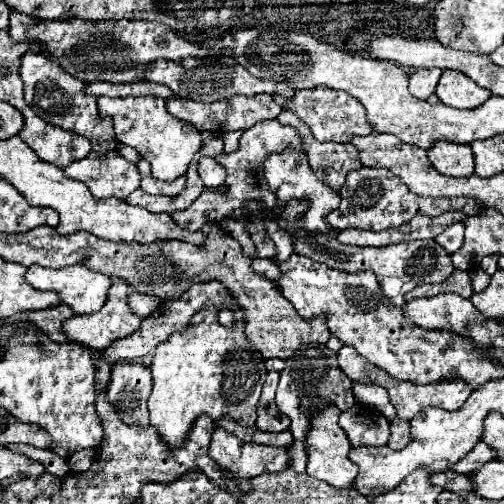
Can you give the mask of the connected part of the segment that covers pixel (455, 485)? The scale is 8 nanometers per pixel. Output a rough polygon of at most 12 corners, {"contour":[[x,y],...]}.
{"contour":[[456,471],[432,473],[432,483],[468,495],[472,477]]}

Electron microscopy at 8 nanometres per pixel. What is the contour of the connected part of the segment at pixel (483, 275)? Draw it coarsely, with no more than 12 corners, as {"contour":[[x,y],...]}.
{"contour":[[482,269],[472,271],[472,289],[484,291],[490,275]]}

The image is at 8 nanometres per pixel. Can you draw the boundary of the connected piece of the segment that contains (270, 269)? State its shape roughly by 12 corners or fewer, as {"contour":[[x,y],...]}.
{"contour":[[252,259],[252,269],[278,283],[278,265],[272,259]]}

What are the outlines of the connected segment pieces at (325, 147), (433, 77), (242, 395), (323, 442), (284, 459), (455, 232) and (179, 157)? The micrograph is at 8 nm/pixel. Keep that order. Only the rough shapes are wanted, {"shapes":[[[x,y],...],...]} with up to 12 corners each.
{"shapes":[[[294,113],[278,121],[300,133],[316,177],[332,189],[344,185],[350,169],[360,169],[352,143],[318,143]],[[418,69],[410,75],[410,91],[428,99],[442,69]],[[204,307],[156,347],[150,425],[182,447],[200,415],[256,423],[268,371]],[[334,405],[312,417],[306,473],[352,489],[358,467]],[[220,427],[208,451],[244,479],[290,465],[286,449],[244,443]],[[454,223],[436,241],[454,253],[462,247],[464,223]],[[98,97],[120,143],[176,181],[202,147],[160,97]]]}

